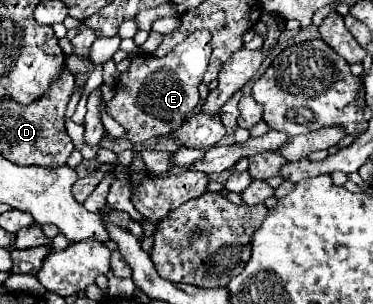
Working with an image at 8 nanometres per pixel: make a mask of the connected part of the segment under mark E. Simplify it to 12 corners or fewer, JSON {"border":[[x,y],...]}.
{"border":[[210,33],[136,55],[106,113],[132,143],[174,133],[200,103]]}

